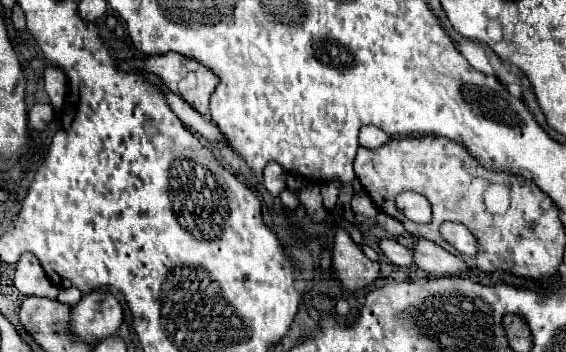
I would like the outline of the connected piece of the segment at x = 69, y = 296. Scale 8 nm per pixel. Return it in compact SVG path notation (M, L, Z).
M70 287L70 289L62 289L60 295L58 295L58 301L60 303L66 303L66 305L76 305L78 301L82 299L82 293L76 289L76 287Z

